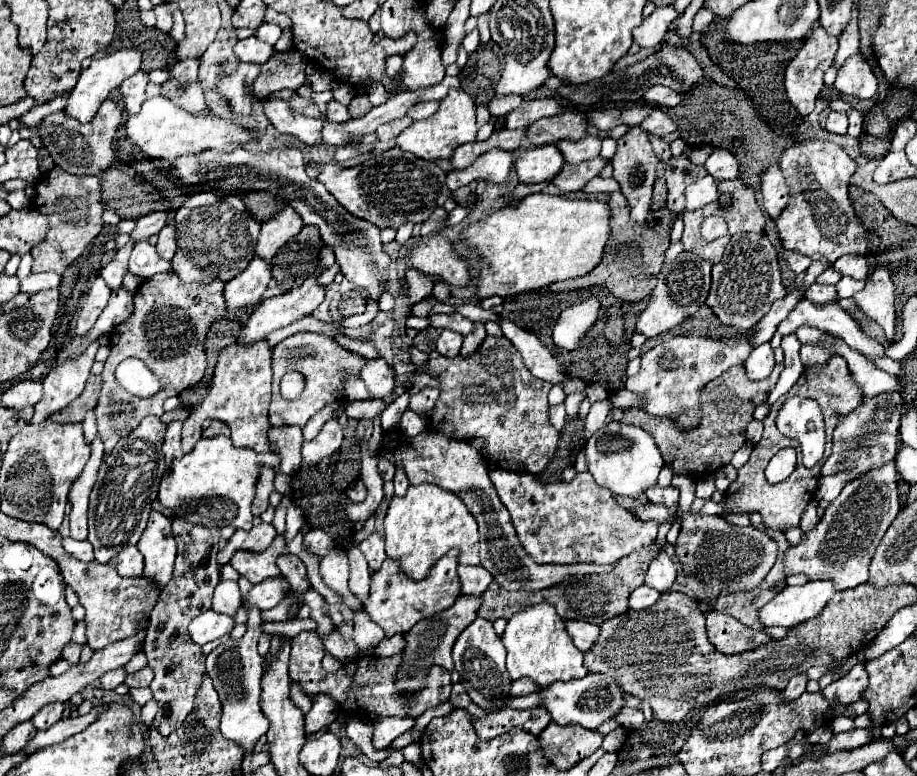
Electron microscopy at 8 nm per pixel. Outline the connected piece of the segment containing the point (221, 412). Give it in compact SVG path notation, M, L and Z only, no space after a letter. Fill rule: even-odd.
M265 340L251 346L231 344L221 350L213 378L209 382L207 396L201 404L191 408L189 418L183 422L183 452L191 452L201 438L201 422L205 418L225 422L233 432L237 446L247 446L257 452L269 452L269 420L267 408L271 400L271 350Z

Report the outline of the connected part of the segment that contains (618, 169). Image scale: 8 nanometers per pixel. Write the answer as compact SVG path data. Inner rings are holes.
M629 128L629 132L617 142L617 152L611 160L611 166L615 170L613 178L621 184L621 192L625 194L625 198L629 202L631 216L635 218L635 222L641 222L641 224L647 224L647 214L649 214L649 206L651 206L651 192L653 192L657 164L659 164L659 160L651 150L647 132L643 132L639 128Z

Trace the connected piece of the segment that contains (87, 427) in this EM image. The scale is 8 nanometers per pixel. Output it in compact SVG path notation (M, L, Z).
M89 410L89 414L85 416L83 420L83 430L85 430L85 438L87 438L87 444L91 444L91 440L95 438L97 434L97 426L95 426L95 412Z

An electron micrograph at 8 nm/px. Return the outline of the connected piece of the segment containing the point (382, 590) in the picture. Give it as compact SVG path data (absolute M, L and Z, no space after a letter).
M451 550L433 566L425 580L413 582L399 572L397 562L387 558L379 570L371 572L371 590L367 600L363 602L363 610L371 616L371 620L385 630L385 636L391 638L395 634L403 634L411 630L419 620L429 618L449 606L453 606L459 596L459 576L457 576L457 550Z

